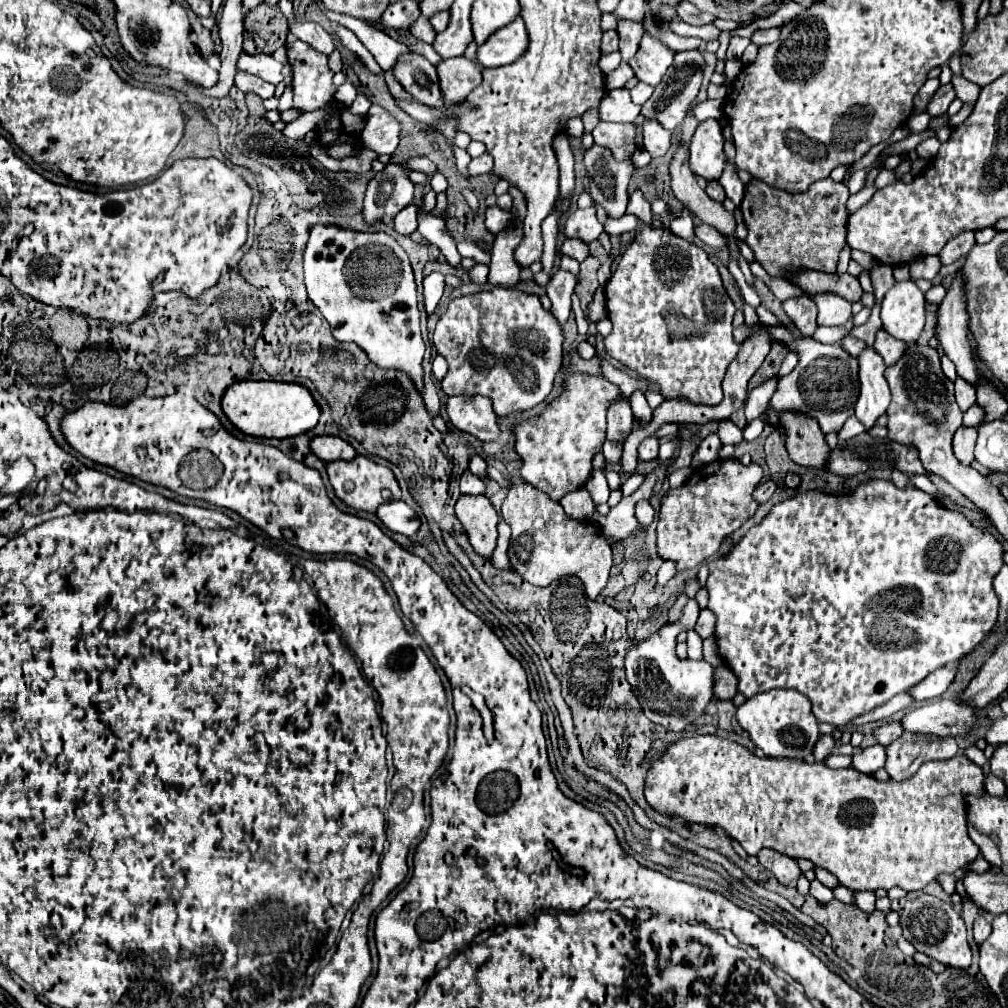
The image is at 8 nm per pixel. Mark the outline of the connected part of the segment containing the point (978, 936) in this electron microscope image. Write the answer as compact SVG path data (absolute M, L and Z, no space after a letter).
M977 917L973 925L973 935L977 943L983 943L991 935L991 923L985 917Z

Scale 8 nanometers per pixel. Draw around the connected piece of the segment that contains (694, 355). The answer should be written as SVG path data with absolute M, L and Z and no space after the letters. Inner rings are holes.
M641 199L639 221L641 227L637 229L635 241L623 253L615 273L605 285L607 311L613 323L611 335L605 337L605 349L627 369L655 383L665 399L687 399L691 403L717 405L723 399L721 383L727 367L739 353L739 347L733 341L735 305L721 283L717 267L701 247L673 235L669 229L651 227L651 203L647 199Z

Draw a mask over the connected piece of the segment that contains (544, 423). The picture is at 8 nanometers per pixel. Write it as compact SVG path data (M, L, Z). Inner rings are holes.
M569 375L565 385L565 391L539 417L513 427L517 435L515 449L523 459L521 477L555 501L583 487L589 479L593 453L605 441L605 411L619 395L619 387L605 377Z

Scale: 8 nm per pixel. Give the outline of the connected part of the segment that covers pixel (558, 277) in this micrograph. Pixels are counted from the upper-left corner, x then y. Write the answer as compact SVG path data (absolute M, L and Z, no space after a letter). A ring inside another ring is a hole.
M561 269L555 275L551 275L551 283L547 285L547 295L553 303L551 313L561 325L565 325L567 317L571 315L571 295L573 295L575 283L577 283L575 275L571 271Z

